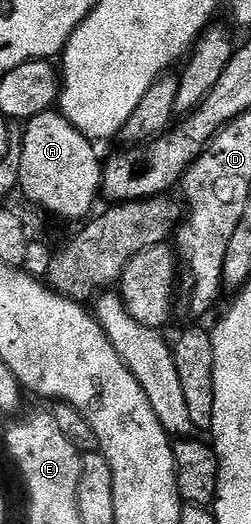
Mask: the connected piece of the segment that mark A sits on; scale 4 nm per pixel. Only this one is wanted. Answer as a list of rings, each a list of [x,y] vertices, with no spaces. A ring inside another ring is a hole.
[[[63,113],[34,115],[24,127],[19,192],[24,192],[38,208],[64,221],[83,222],[97,208],[96,196],[101,196],[104,179],[102,157],[92,145],[95,144],[90,138],[75,129]]]

